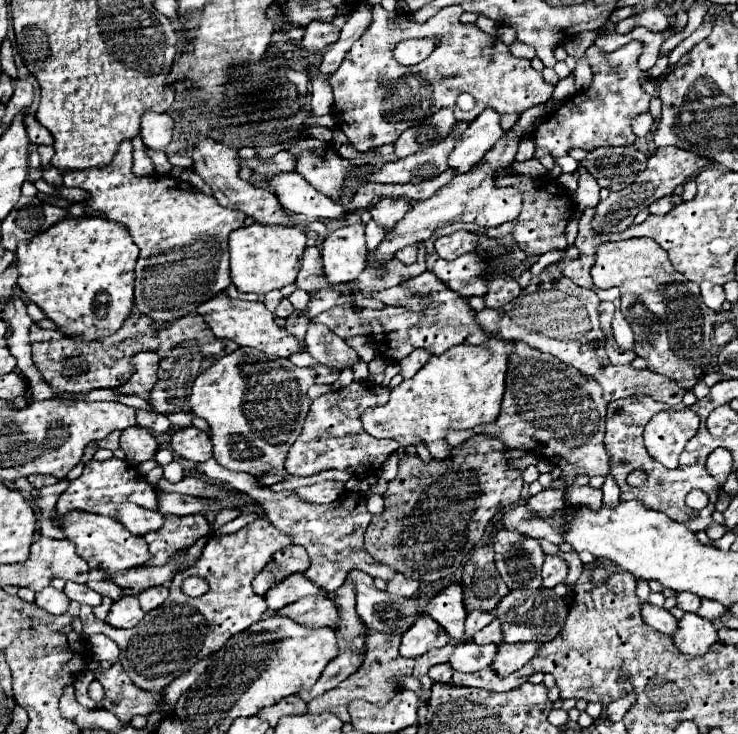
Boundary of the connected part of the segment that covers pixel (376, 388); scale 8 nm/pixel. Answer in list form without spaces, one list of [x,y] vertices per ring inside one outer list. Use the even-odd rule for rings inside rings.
[[[353,381],[351,385],[347,385],[343,389],[317,397],[311,403],[309,415],[303,425],[303,433],[291,445],[289,457],[285,461],[287,473],[315,475],[325,469],[341,469],[341,471],[349,471],[351,475],[369,475],[369,467],[379,469],[381,461],[383,461],[381,457],[389,457],[391,453],[395,453],[399,443],[391,441],[391,439],[369,437],[359,423],[359,413],[363,413],[369,407],[385,405],[389,401],[389,393],[391,393],[389,387],[383,387],[383,385],[377,385],[371,381]],[[353,419],[357,419],[357,423]],[[329,427],[333,431],[329,431]]]

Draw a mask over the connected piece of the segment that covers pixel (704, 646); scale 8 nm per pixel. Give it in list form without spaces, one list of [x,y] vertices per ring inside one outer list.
[[[685,613],[679,619],[677,635],[673,635],[673,643],[681,653],[687,655],[705,655],[709,647],[717,641],[717,631],[711,621],[701,619],[695,613]]]

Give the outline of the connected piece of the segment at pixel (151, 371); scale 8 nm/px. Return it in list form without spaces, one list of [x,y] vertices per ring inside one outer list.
[[[143,351],[143,353],[137,353],[133,357],[133,365],[137,367],[137,373],[133,373],[133,377],[123,387],[119,387],[117,391],[125,393],[125,395],[137,395],[137,397],[147,399],[149,391],[157,383],[159,357],[153,351]]]

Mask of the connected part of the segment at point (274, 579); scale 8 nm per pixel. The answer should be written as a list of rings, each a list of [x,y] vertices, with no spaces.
[[[289,545],[279,549],[275,555],[271,555],[267,567],[253,579],[253,587],[257,595],[263,595],[279,581],[287,579],[287,575],[293,573],[305,573],[309,567],[309,555],[299,545]]]

